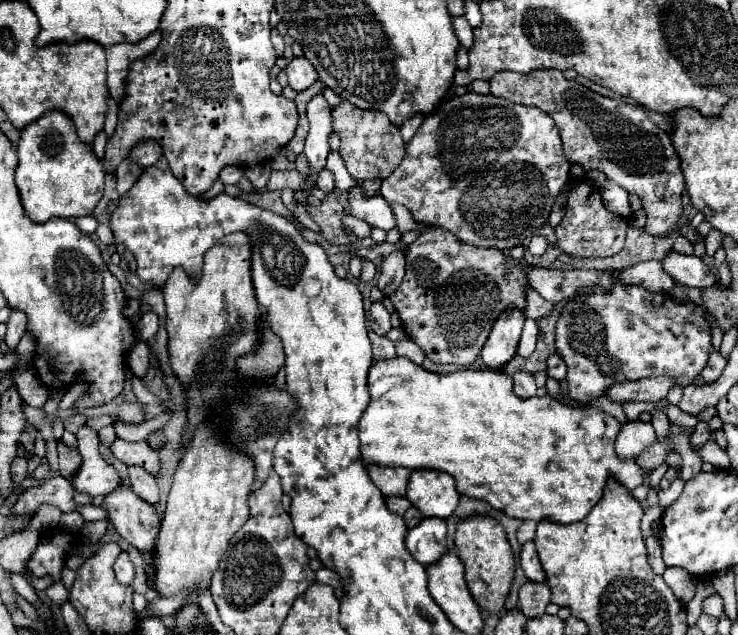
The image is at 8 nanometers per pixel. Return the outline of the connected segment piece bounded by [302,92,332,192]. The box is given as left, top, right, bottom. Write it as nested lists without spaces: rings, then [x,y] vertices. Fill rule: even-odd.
[[[318,92],[306,108],[306,118],[310,122],[310,132],[306,138],[306,148],[304,154],[310,162],[312,174],[306,176],[306,182],[302,186],[302,192],[308,192],[310,186],[316,180],[316,172],[324,168],[326,164],[326,156],[330,152],[330,134],[332,134],[332,116],[330,116],[332,106],[326,102],[324,94]]]

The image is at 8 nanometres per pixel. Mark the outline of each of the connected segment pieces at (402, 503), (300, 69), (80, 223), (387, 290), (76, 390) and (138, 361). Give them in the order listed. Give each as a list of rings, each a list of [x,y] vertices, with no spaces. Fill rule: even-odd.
[[[390,496],[390,498],[386,498],[386,506],[388,506],[388,510],[390,512],[394,512],[394,514],[400,514],[400,516],[404,516],[404,512],[410,508],[410,502],[406,500],[406,498],[398,498],[398,496]]]
[[[304,56],[294,58],[294,60],[286,66],[284,72],[288,74],[288,86],[294,88],[296,92],[306,90],[306,88],[318,78],[318,74],[314,72],[314,66],[312,66]]]
[[[82,216],[82,218],[74,218],[74,224],[76,224],[84,234],[94,234],[98,222],[96,222],[94,216]]]
[[[396,250],[392,252],[390,256],[384,258],[382,262],[382,268],[380,268],[380,276],[378,276],[378,282],[376,282],[376,288],[384,294],[384,296],[390,296],[398,290],[402,278],[404,278],[404,252]]]
[[[85,382],[74,383],[62,396],[59,409],[72,408],[75,401],[77,401],[89,388],[89,384]]]
[[[144,340],[134,342],[134,346],[128,352],[128,364],[132,368],[132,372],[136,376],[144,376],[148,370],[148,362],[150,362],[150,348]]]

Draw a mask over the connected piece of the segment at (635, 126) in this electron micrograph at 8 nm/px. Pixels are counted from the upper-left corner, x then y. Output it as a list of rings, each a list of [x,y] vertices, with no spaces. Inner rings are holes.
[[[534,70],[528,76],[498,72],[498,76],[490,80],[490,94],[546,112],[560,130],[568,162],[582,164],[586,170],[598,168],[608,180],[642,198],[650,234],[662,236],[676,224],[682,214],[680,196],[684,192],[680,160],[670,136],[648,118],[642,106],[594,94],[576,80],[566,80],[558,70]]]

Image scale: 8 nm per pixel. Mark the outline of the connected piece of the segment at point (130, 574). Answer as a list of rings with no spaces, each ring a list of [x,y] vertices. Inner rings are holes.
[[[122,552],[114,564],[114,570],[116,570],[116,578],[120,584],[124,586],[130,586],[130,582],[134,580],[134,564],[128,556],[128,552]]]

